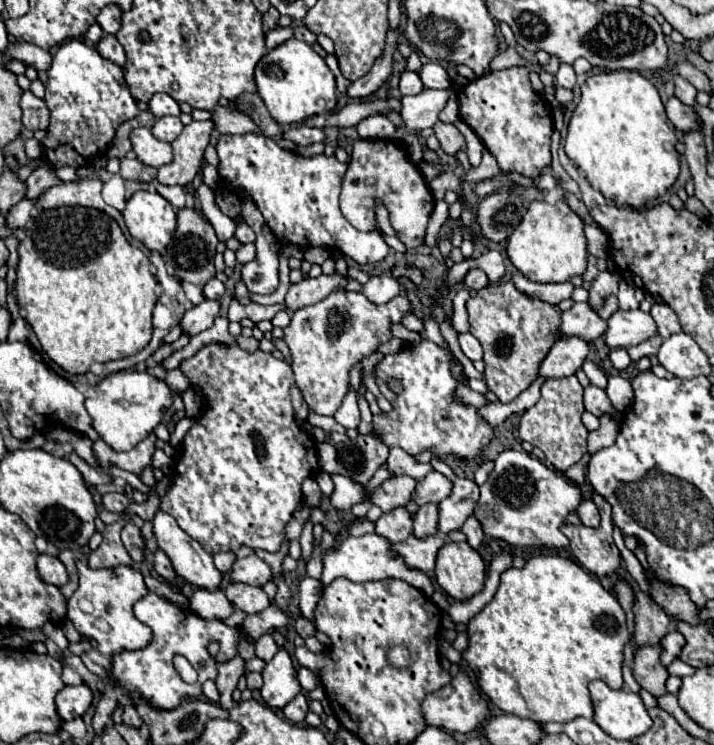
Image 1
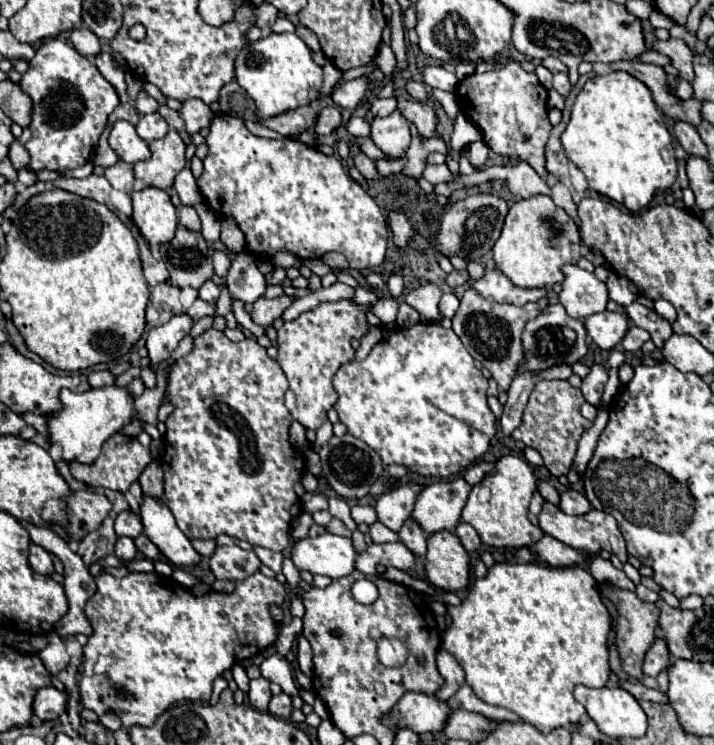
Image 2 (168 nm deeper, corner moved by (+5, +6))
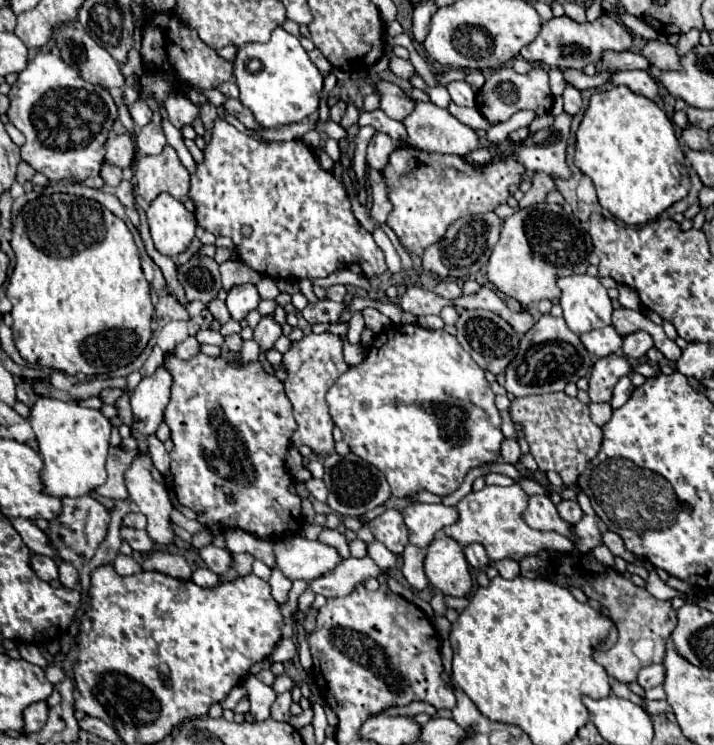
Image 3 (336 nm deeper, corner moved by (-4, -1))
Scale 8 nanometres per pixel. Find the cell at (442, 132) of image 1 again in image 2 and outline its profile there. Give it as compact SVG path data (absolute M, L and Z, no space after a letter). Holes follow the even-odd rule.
M397 100L397 108L407 116L407 120L411 120L419 134L423 136L437 136L437 114L431 106L421 104L421 102L411 102L411 100Z

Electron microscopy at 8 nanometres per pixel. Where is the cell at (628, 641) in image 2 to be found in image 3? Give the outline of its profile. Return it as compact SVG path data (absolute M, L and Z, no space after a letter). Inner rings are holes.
M566 553L548 559L548 573L544 579L560 583L562 587L578 587L588 599L598 601L610 611L610 619L618 629L618 641L610 649L596 649L594 661L606 669L606 673L622 683L636 681L642 667L660 663L666 651L666 639L676 627L676 609L670 601L660 601L652 597L646 589L636 587L630 579L622 577L614 567L606 567L596 561L590 553Z

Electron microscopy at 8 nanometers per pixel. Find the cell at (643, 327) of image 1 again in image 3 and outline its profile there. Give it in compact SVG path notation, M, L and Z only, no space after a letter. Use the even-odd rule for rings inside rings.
M612 325L584 333L584 335L580 335L580 341L588 349L588 353L596 355L598 359L612 355L612 353L618 353L622 347L622 337L616 333L616 329Z

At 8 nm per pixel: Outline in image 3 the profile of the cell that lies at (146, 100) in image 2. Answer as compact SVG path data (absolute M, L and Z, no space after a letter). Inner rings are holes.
M136 101L134 105L130 105L130 115L132 115L134 125L140 129L140 127L144 127L144 125L150 123L150 119L152 119L152 109L150 109L144 101Z

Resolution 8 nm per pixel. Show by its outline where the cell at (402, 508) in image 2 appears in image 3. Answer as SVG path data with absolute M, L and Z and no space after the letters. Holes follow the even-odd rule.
M388 509L382 515L378 515L374 521L368 523L368 529L378 537L380 543L386 545L392 553L400 555L408 543L408 529L402 521L402 513Z

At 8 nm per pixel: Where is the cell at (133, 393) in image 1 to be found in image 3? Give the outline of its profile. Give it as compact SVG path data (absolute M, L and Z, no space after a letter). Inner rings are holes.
M38 397L36 403L30 407L30 417L28 417L36 441L38 441L38 453L42 457L42 471L40 471L40 481L42 489L48 495L54 497L80 497L96 487L104 485L106 481L106 455L108 455L108 445L110 445L110 431L112 425L110 421L100 413L100 409L86 409L76 403L64 403L58 399L48 399L48 397Z

